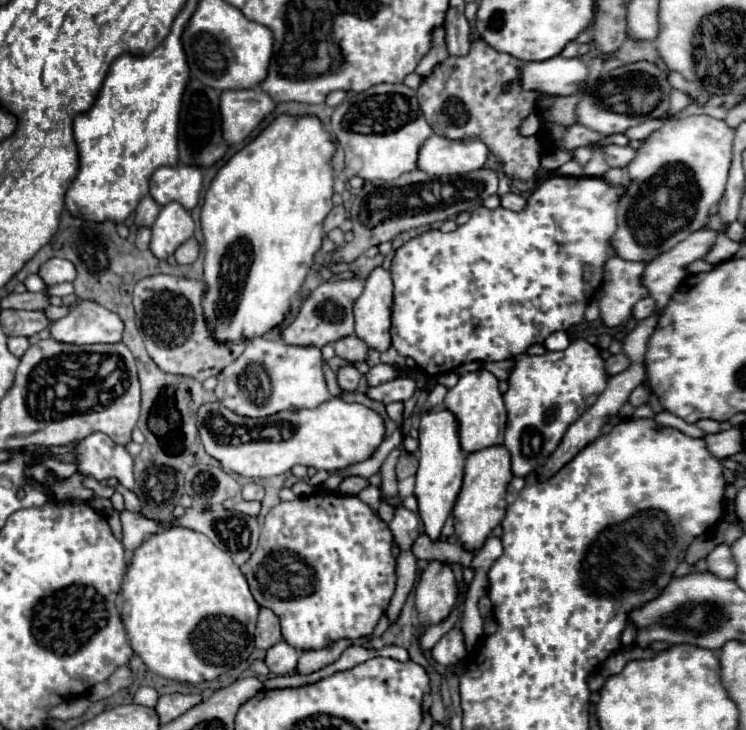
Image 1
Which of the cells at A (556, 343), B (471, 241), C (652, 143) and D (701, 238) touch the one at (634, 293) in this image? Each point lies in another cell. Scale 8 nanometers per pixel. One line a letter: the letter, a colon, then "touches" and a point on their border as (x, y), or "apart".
A: apart
B: touches (603, 271)
C: touches (628, 260)
D: touches (643, 280)

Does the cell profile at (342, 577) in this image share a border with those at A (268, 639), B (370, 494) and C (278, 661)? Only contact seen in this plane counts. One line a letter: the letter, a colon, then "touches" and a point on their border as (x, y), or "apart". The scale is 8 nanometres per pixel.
A: touches (277, 618)
B: touches (367, 504)
C: touches (291, 645)

